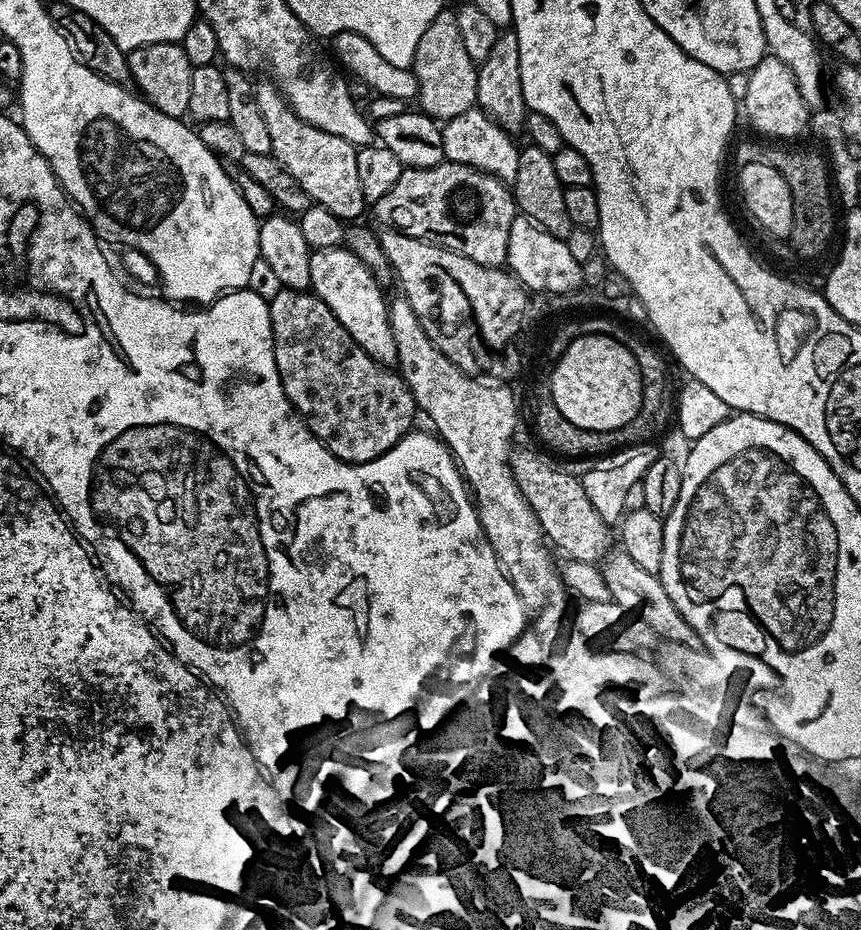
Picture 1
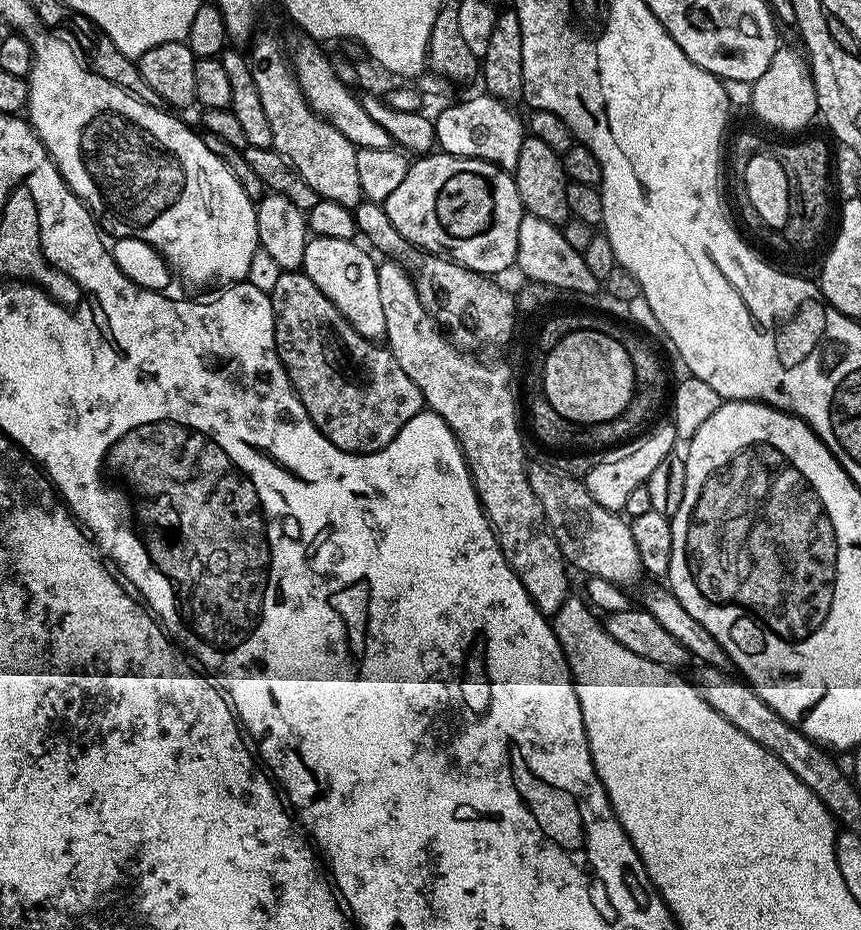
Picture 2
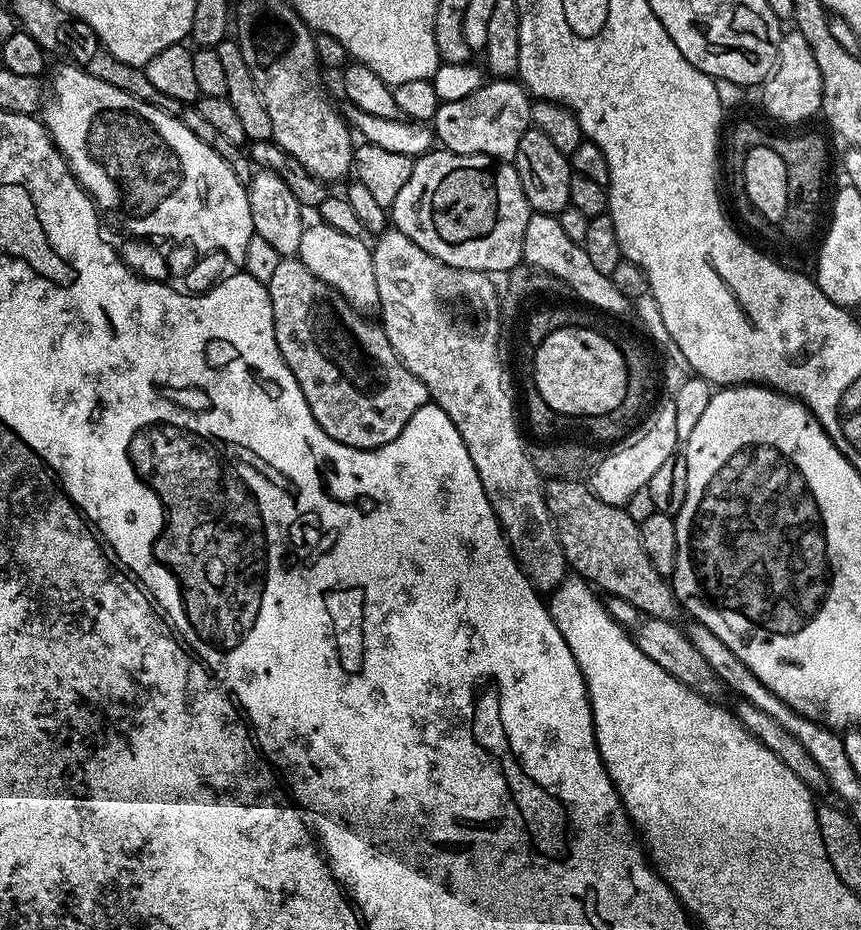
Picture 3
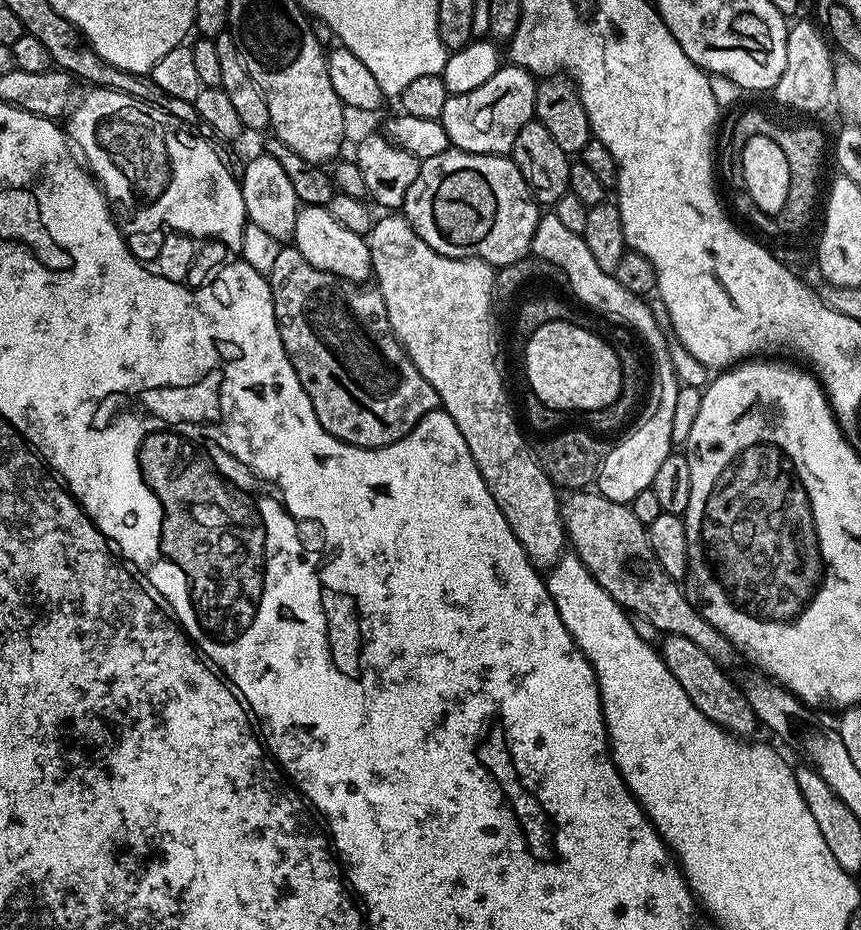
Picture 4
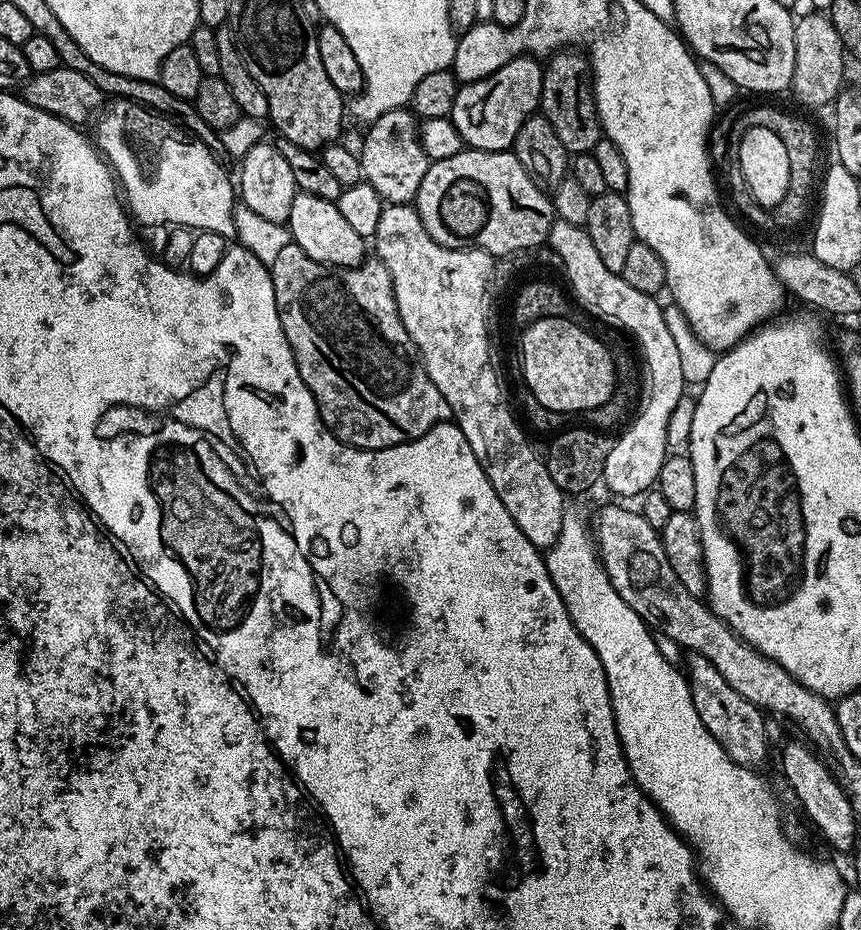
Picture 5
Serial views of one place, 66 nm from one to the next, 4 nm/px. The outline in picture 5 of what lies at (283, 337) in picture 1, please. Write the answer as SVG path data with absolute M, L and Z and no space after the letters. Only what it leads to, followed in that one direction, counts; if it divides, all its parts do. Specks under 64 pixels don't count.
M289 242L278 253L278 259L271 264L270 271L274 286L274 302L278 306L278 318L282 322L286 342L290 342L290 350L294 354L294 362L298 366L298 374L302 374L302 382L306 382L306 386L318 406L321 422L343 444L348 444L351 448L389 448L422 438L422 434L429 432L435 424L447 424L452 420L452 411L446 398L442 398L442 390L438 390L438 386L434 386L434 382L430 382L430 374L426 374L426 366L422 362L420 351L416 349L416 343L410 338L410 334L398 314L398 302L394 298L390 270L386 270L386 266L380 259L365 259L362 266L355 268L335 268L329 264L314 262L314 258L310 258L310 254L306 254L306 250L302 250L302 246Z

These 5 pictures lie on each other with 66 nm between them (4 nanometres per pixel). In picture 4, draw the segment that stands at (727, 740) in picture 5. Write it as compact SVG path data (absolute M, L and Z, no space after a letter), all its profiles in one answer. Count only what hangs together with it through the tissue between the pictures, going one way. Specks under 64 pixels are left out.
M665 635L659 641L658 651L670 674L674 674L674 678L678 678L678 682L686 690L690 702L694 702L694 706L698 706L698 710L702 710L706 718L710 718L719 728L726 729L733 736L751 737L751 732L758 728L756 715L750 702L744 697L743 687L737 681L735 684L720 669L723 668L721 661L710 658L710 654L702 650L702 646L697 646L696 643L690 642L690 638L681 636Z

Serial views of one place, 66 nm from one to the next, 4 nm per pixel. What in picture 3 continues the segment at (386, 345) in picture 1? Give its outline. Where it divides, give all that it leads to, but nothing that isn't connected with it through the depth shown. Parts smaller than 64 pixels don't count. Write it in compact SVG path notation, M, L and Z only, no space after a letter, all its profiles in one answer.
M323 222L309 223L302 234L298 259L322 282L326 282L342 298L357 310L375 309L380 303L378 282L374 278L374 262L371 247L358 236L341 234L334 226Z

